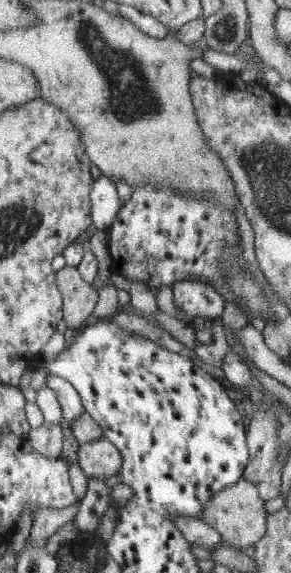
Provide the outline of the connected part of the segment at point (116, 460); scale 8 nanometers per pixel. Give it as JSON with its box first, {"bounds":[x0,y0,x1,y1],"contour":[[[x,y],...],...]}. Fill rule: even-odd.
{"bounds":[79,437,124,478],"contour":[[[106,437],[79,445],[79,465],[89,478],[109,477],[120,473],[124,456]]]}

